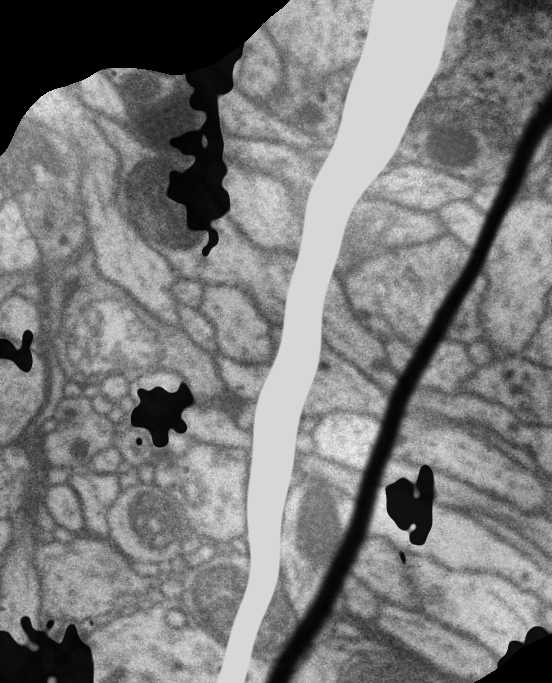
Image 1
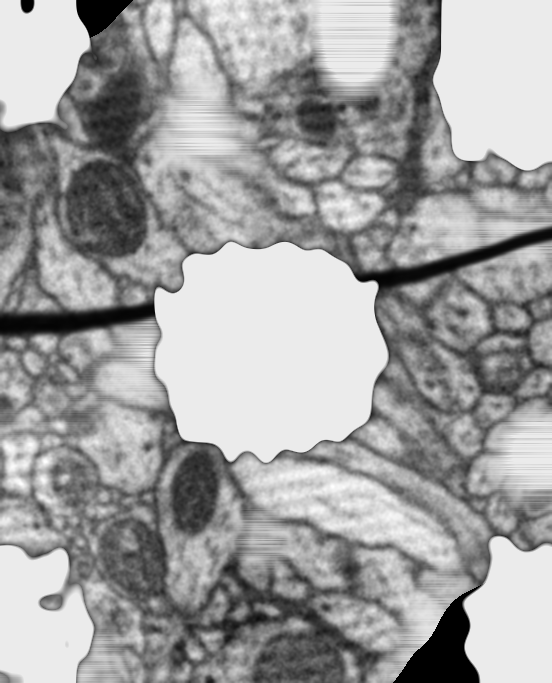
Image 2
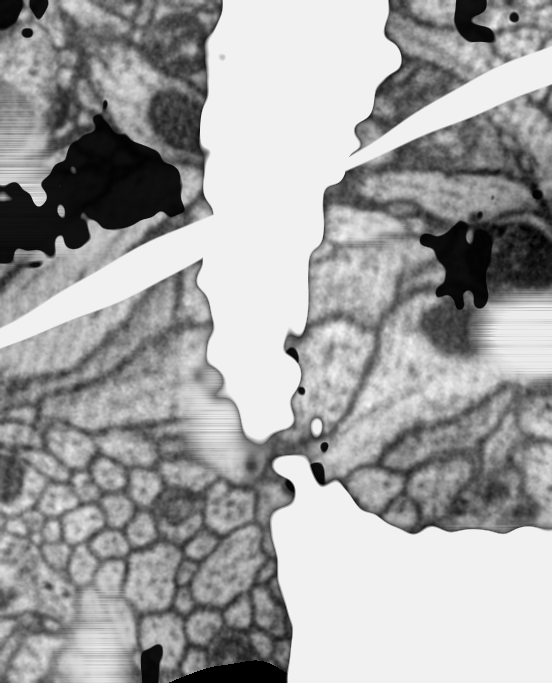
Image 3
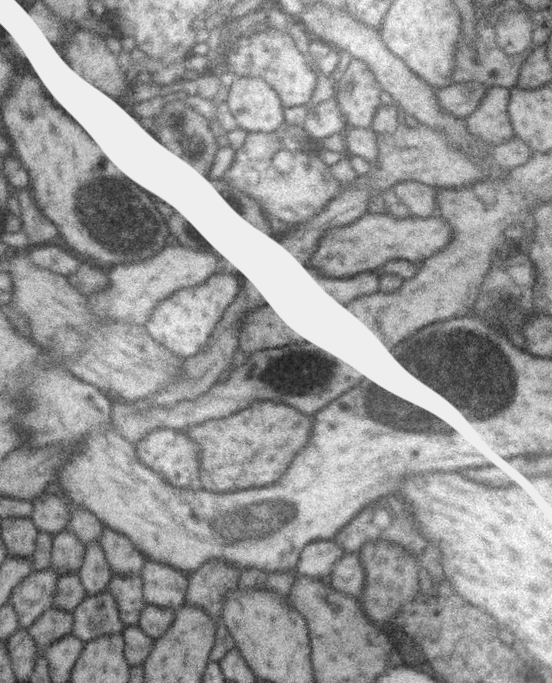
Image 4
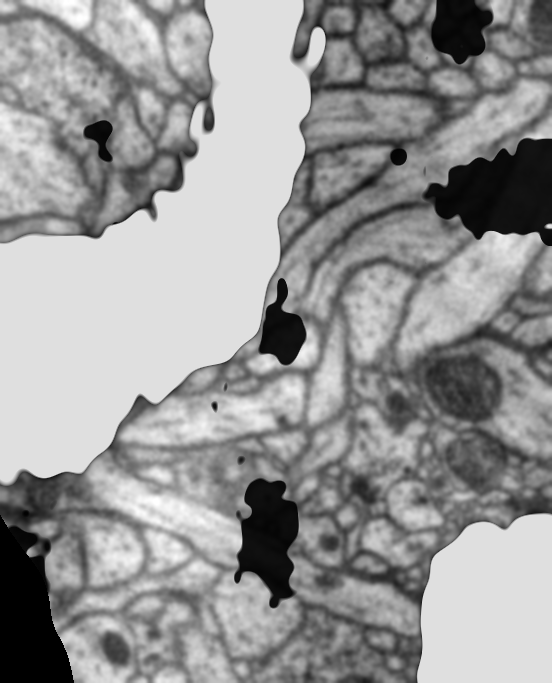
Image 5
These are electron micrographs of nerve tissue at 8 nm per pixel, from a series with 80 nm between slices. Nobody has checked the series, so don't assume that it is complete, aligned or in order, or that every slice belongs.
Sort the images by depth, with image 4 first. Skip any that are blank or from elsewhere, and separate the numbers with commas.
4, 5, 3, 2, 1

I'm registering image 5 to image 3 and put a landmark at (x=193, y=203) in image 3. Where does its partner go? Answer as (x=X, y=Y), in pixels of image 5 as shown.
(x=408, y=298)

